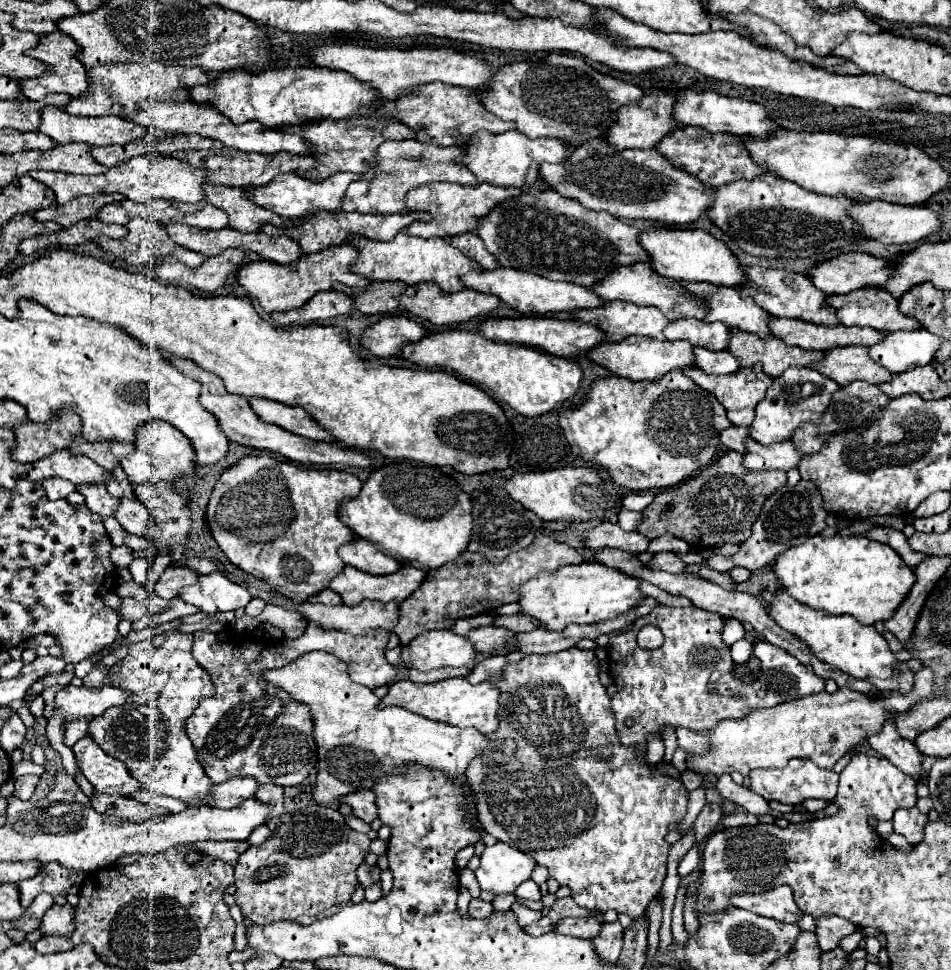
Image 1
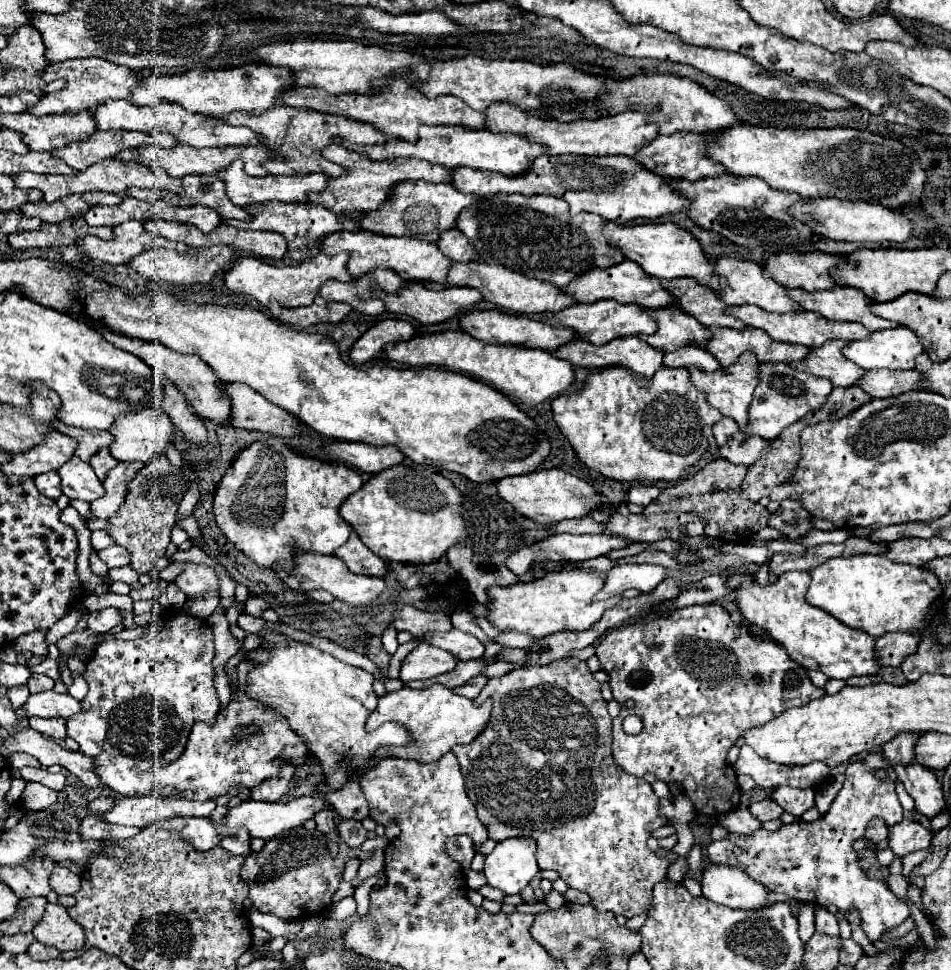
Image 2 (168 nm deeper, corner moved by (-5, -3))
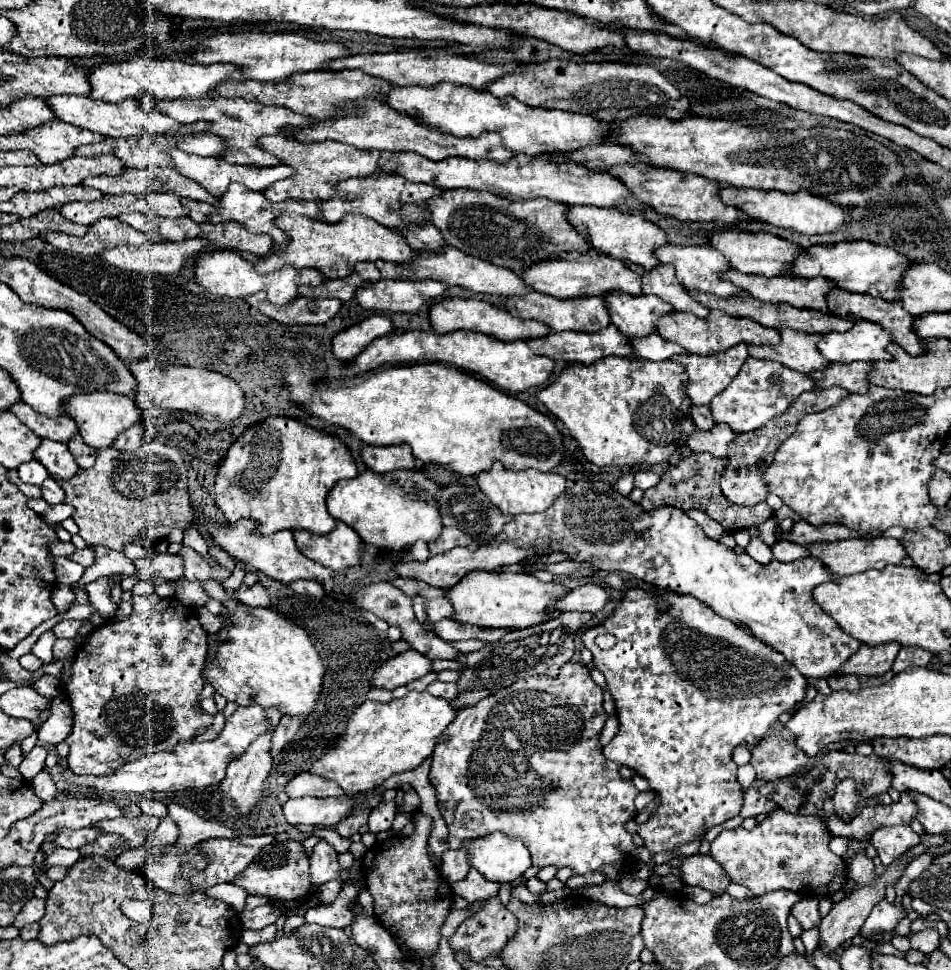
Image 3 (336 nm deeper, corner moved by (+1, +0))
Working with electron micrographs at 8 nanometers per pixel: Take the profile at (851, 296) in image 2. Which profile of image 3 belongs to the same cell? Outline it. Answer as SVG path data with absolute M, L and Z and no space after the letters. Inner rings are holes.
M729 269L723 273L727 281L739 285L739 289L751 293L753 297L769 303L789 303L793 307L817 309L829 313L827 309L827 293L837 285L825 277L755 277L747 273L739 273L737 269Z

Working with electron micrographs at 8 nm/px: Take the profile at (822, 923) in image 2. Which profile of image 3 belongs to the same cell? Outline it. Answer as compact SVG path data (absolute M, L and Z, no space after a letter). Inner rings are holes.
M805 897L791 907L791 915L799 921L803 929L813 929L821 923L819 917L819 901L817 897Z

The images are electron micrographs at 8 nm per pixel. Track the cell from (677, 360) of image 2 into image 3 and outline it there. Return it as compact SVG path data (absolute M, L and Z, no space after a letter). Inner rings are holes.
M651 333L651 337L631 337L629 343L635 349L637 357L649 361L663 361L663 359L671 359L677 353L685 353L685 349L681 349L671 341L661 339L657 333Z

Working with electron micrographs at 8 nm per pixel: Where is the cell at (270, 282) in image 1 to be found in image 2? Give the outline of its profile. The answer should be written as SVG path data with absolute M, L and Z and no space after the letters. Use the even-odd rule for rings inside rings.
M339 252L335 256L317 254L313 260L305 260L295 266L271 266L263 258L239 258L233 268L225 274L225 286L239 294L253 296L259 304L267 306L271 300L277 300L283 308L299 308L313 304L321 284L329 278L337 278L341 282L353 282L355 278L347 272L349 252Z

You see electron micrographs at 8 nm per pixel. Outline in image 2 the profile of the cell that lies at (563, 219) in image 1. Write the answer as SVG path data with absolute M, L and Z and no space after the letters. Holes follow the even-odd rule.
M493 194L479 200L479 206L473 204L457 218L457 228L469 238L473 248L479 252L481 260L487 264L499 264L509 270L521 272L531 278L539 278L551 282L559 288L565 288L571 280L595 268L609 268L625 260L621 250L609 246L603 238L603 226L607 222L589 212L579 212L571 218L569 204L555 196L523 196L523 194Z

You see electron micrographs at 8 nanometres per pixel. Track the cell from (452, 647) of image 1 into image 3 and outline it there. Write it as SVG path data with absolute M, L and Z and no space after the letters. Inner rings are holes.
M409 649L405 653L395 655L393 659L385 661L375 671L371 687L393 691L395 687L407 685L407 683L423 677L427 671L431 671L431 661L427 657L415 653L415 649Z

